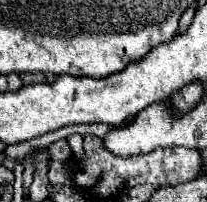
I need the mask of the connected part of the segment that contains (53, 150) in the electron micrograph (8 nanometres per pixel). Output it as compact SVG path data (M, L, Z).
M58 140L54 144L50 144L46 150L50 150L50 160L60 160L60 162L66 162L72 152L70 152L70 146L66 140Z

